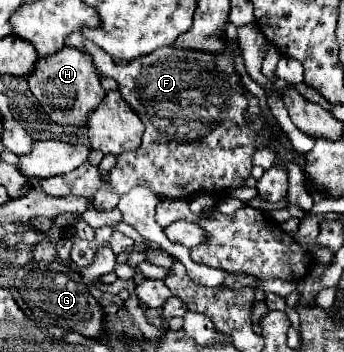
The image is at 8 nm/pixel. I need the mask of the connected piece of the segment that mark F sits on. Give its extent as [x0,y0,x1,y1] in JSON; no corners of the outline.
[29,34,265,202]

